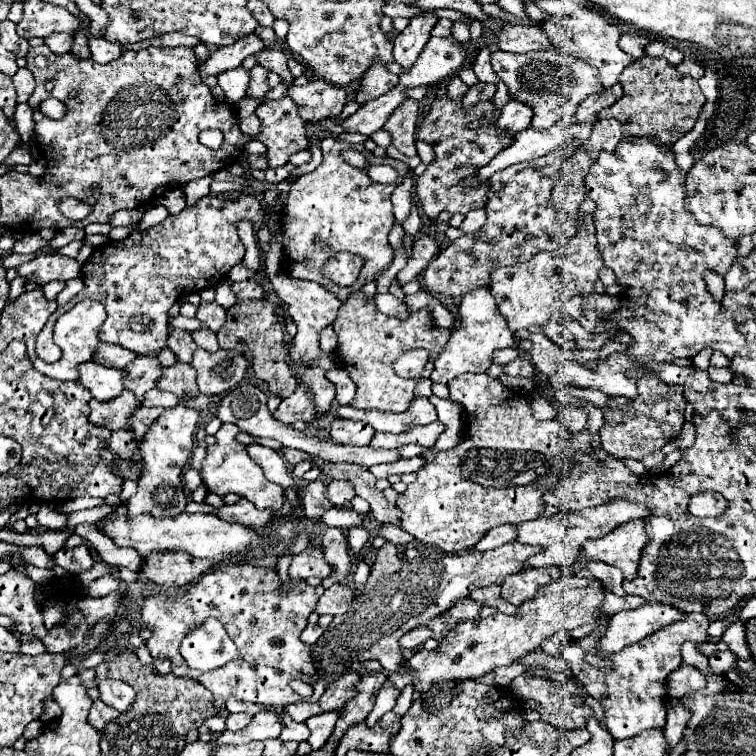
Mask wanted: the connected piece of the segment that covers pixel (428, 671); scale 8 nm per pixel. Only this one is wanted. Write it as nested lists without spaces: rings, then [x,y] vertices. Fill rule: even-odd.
[[[562,576],[556,582],[544,586],[544,590],[534,598],[520,606],[518,616],[508,616],[502,612],[496,612],[488,618],[476,618],[462,622],[452,630],[434,650],[422,650],[416,652],[402,672],[394,672],[388,676],[384,686],[374,694],[374,708],[366,718],[366,726],[372,728],[378,718],[382,718],[388,710],[392,710],[398,694],[408,684],[414,686],[418,694],[442,686],[446,682],[464,682],[478,676],[484,676],[486,672],[492,672],[498,666],[508,666],[516,660],[520,660],[524,654],[534,652],[540,648],[540,644],[550,638],[552,634],[560,630],[574,630],[582,624],[594,622],[594,614],[598,606],[602,604],[604,594],[600,590],[598,580],[586,580],[580,576]]]

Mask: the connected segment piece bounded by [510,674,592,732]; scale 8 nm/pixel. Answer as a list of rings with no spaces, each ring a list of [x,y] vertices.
[[[522,674],[510,682],[510,688],[516,696],[538,702],[542,720],[564,732],[584,728],[586,718],[592,714],[592,708],[586,704],[576,704],[572,700],[572,694],[562,684],[546,678]]]

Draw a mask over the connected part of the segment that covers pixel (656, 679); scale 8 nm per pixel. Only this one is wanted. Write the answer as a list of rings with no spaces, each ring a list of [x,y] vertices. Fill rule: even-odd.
[[[686,614],[682,620],[668,624],[664,630],[658,630],[658,632],[650,634],[648,638],[632,644],[632,646],[626,646],[620,654],[612,656],[616,666],[604,678],[604,672],[586,664],[582,656],[588,654],[588,652],[592,654],[592,650],[596,650],[596,638],[602,636],[606,624],[608,624],[608,618],[600,616],[600,628],[594,630],[590,636],[582,638],[582,640],[564,644],[562,656],[570,662],[576,680],[580,680],[584,684],[586,692],[590,692],[590,696],[604,706],[604,720],[602,722],[606,724],[606,728],[614,736],[614,740],[630,738],[630,736],[634,736],[634,732],[644,732],[648,728],[662,730],[664,722],[666,722],[664,666],[662,664],[670,664],[670,672],[676,670],[682,664],[680,646],[684,642],[692,642],[692,640],[706,640],[706,632],[708,632],[708,626],[710,626],[708,616]]]

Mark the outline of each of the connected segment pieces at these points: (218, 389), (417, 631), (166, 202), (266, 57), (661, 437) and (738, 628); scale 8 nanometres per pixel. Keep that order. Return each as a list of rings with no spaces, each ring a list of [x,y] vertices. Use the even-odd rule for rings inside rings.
[[[198,348],[190,362],[198,372],[198,386],[202,394],[222,394],[236,388],[246,374],[246,356],[218,350],[214,354]]]
[[[422,626],[422,628],[414,628],[412,632],[404,634],[400,638],[400,646],[402,648],[408,648],[408,650],[414,650],[414,648],[420,648],[428,638],[432,638],[432,630]]]
[[[176,188],[166,192],[157,199],[157,203],[168,208],[170,215],[175,215],[186,208],[186,199],[181,188]]]
[[[266,48],[262,52],[258,52],[258,64],[266,66],[270,72],[276,72],[282,77],[282,83],[288,85],[293,81],[292,74],[286,66],[286,54],[282,50],[274,50],[274,48]]]
[[[636,374],[638,396],[634,400],[616,396],[608,400],[604,412],[604,426],[600,430],[602,448],[614,458],[634,458],[642,460],[644,456],[660,450],[668,438],[676,436],[684,424],[686,400],[682,388],[666,386],[653,374]]]
[[[734,622],[728,626],[726,634],[722,634],[720,638],[710,638],[708,642],[726,642],[728,648],[732,652],[738,654],[738,658],[750,658],[750,650],[746,640],[745,626],[742,622]]]

